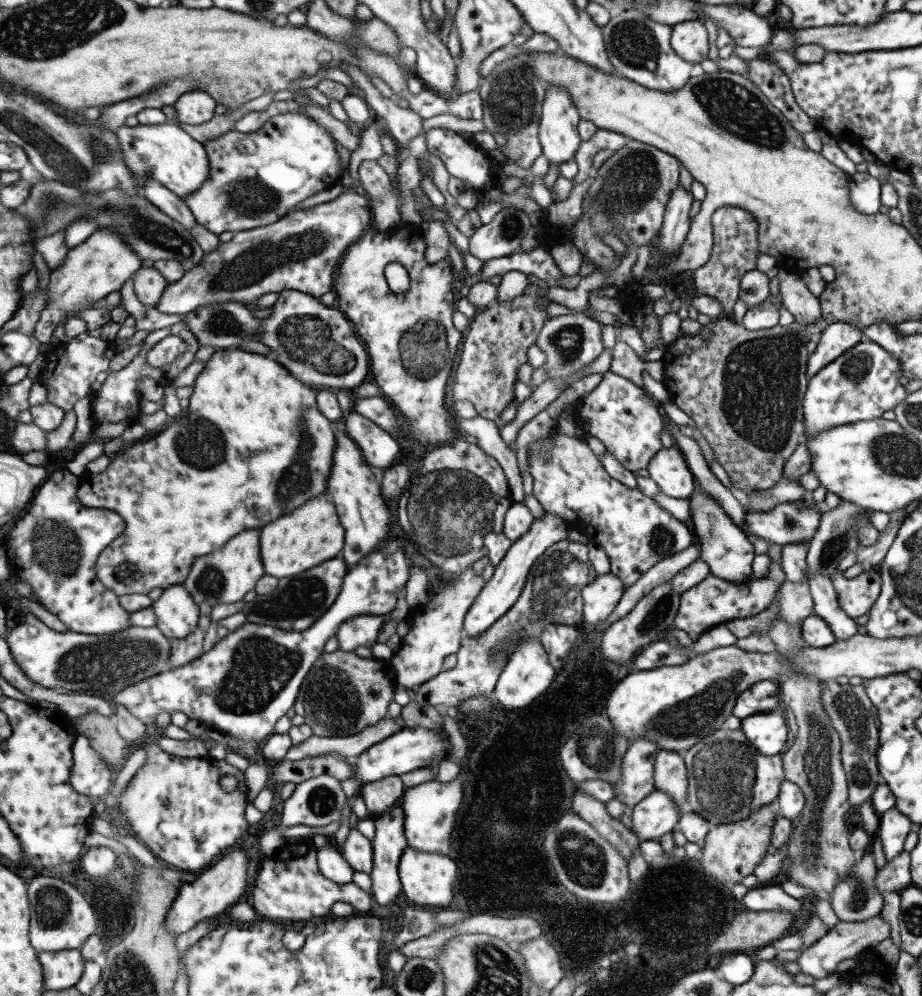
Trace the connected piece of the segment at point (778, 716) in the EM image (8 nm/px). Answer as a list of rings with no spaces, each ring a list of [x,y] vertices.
[[[781,710],[757,713],[740,719],[740,729],[765,756],[779,755],[787,738],[786,719]]]

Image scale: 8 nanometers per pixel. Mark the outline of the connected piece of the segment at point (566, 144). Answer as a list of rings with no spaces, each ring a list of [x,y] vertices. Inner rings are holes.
[[[548,86],[540,110],[538,140],[550,163],[561,164],[572,158],[582,142],[577,133],[579,115],[563,88]]]

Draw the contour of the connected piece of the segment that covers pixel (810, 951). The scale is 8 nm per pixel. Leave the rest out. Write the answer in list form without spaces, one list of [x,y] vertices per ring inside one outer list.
[[[880,912],[864,921],[839,921],[809,948],[803,949],[795,962],[803,974],[808,974],[816,979],[825,978],[836,972],[835,968],[842,960],[852,958],[857,952],[862,952],[864,949],[872,949],[887,937],[889,937],[889,924],[881,917]]]

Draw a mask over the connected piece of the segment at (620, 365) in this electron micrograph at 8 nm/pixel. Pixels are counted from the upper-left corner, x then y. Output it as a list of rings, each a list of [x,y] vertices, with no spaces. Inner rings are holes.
[[[619,339],[616,340],[612,347],[608,371],[622,376],[643,388],[643,381],[641,381],[640,375],[643,371],[643,361],[627,344],[624,344]]]

